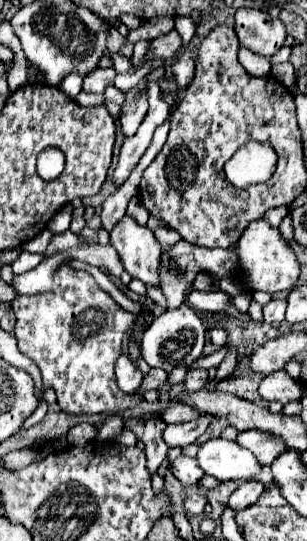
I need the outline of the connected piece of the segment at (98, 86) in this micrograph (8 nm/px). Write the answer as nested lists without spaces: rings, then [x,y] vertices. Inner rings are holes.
[[[109,67],[109,69],[95,69],[95,73],[89,73],[83,79],[83,91],[101,95],[101,93],[105,93],[105,89],[109,85],[113,85],[115,75],[117,75],[117,71],[113,67]]]

